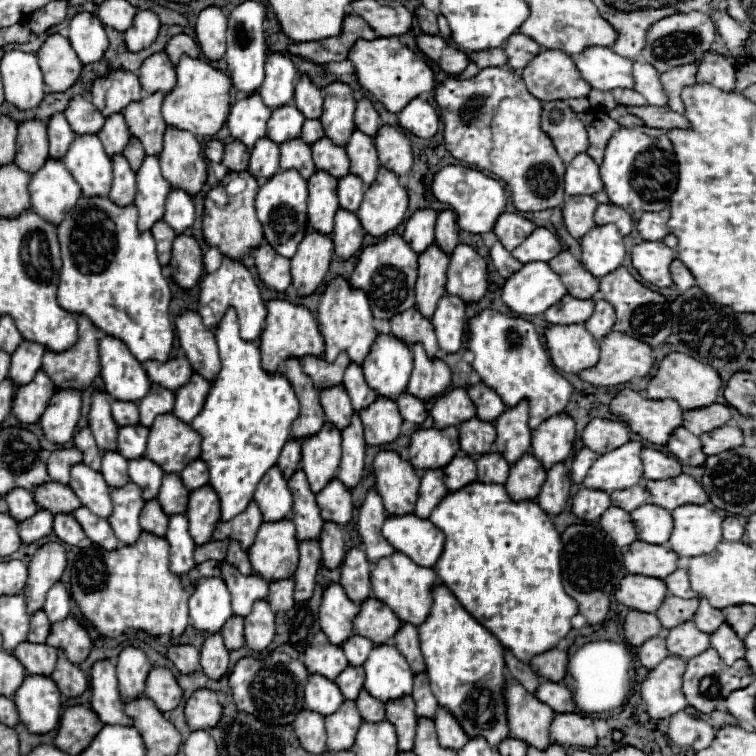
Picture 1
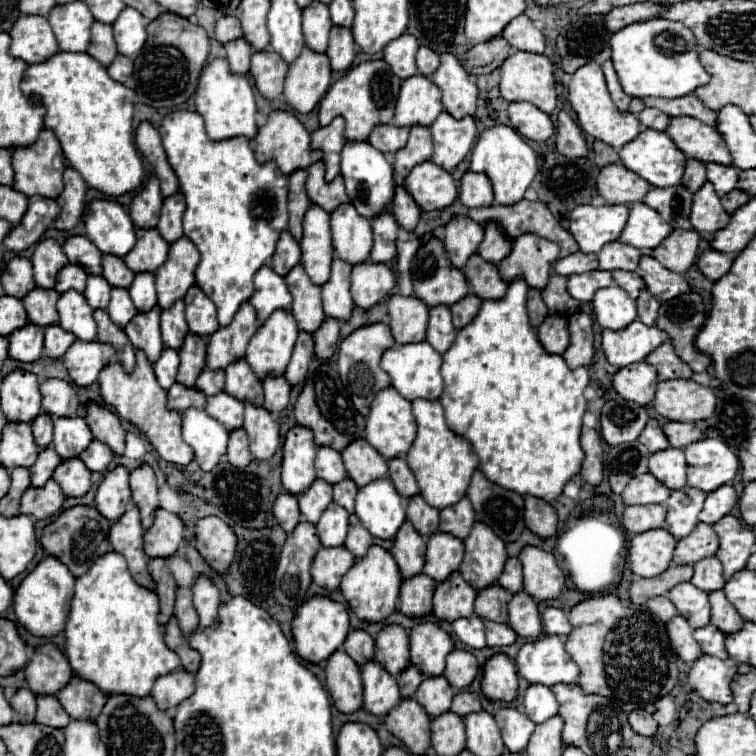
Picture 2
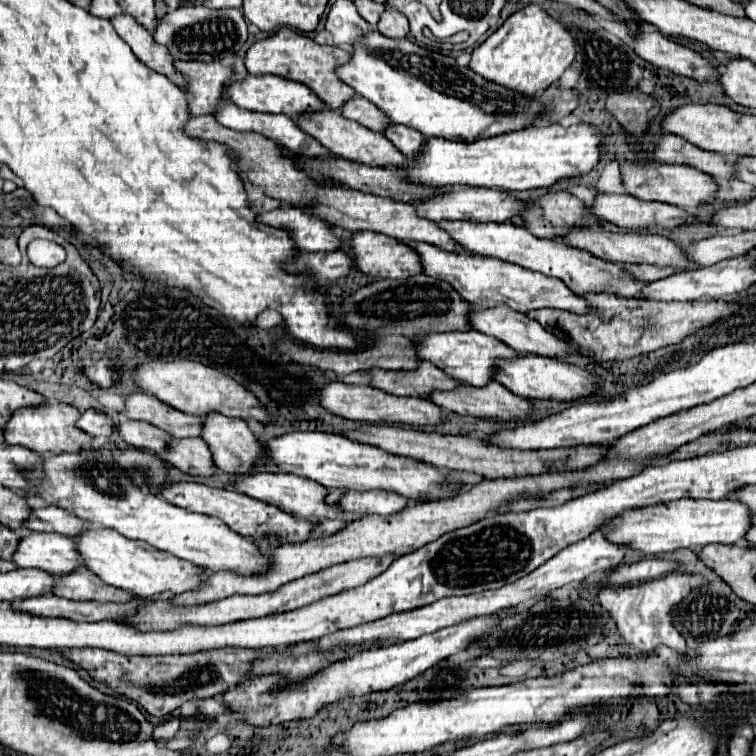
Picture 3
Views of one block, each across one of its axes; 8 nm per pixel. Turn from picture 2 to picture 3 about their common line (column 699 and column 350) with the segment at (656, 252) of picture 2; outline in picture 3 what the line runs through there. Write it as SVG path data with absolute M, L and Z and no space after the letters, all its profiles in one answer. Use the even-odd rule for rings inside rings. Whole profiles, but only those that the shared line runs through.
M354 232L350 236L356 266L374 278L404 278L422 272L420 258L400 240L376 232Z

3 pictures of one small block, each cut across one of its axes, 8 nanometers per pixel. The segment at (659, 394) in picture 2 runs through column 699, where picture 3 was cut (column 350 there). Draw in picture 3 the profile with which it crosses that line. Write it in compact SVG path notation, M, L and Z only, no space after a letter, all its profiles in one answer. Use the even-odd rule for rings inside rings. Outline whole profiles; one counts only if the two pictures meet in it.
M328 382L320 388L320 406L336 416L348 420L362 420L362 422L404 422L404 424L440 424L444 422L444 412L424 398L412 396L392 396L378 388L358 386L358 384L344 384L344 382Z

